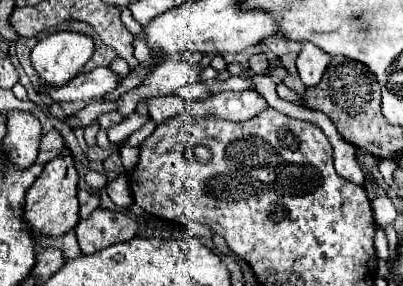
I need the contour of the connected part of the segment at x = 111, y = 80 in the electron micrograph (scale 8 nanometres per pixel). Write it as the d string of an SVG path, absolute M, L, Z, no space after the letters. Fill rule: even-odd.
M107 66L93 68L91 72L81 72L81 76L69 80L65 88L49 88L49 84L39 84L41 92L55 102L73 102L73 100L91 100L109 94L119 86L119 76L115 76Z

